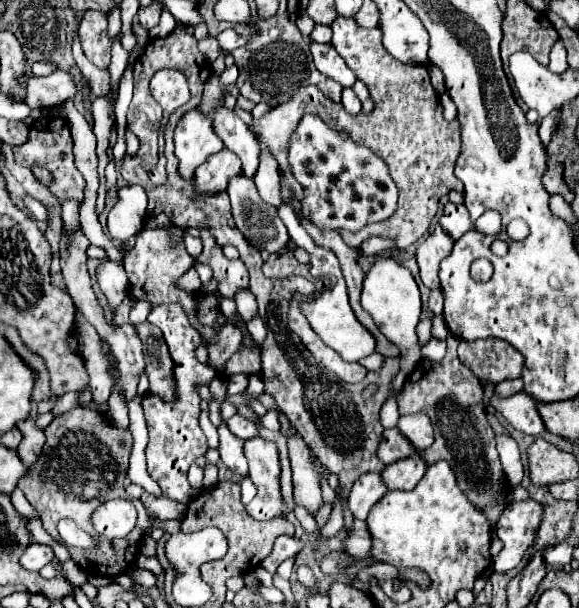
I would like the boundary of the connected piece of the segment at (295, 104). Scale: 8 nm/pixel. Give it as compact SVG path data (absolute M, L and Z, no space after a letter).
M337 17L331 29L333 29L335 49L339 49L347 65L353 67L353 73L357 75L357 79L367 85L371 99L375 103L373 111L371 113L361 111L357 115L351 115L341 105L329 103L329 99L325 99L319 89L303 87L287 103L273 107L259 121L253 121L251 129L253 133L259 131L261 141L269 145L279 167L283 167L287 177L285 179L287 183L283 183L285 191L291 187L295 191L293 195L299 201L303 199L303 187L291 173L287 153L289 153L291 135L295 133L303 115L313 113L321 117L327 125L331 125L331 129L345 131L355 143L369 147L383 161L387 161L389 175L399 189L397 211L383 223L367 225L365 229L355 233L347 229L337 229L337 233L343 237L343 241L349 247L359 247L363 239L369 239L373 235L383 239L393 239L395 245L401 249L409 247L429 231L431 219L435 217L439 207L439 197L449 193L451 189L463 191L463 183L453 175L455 161L459 157L459 143L461 143L459 121L449 123L443 119L443 107L439 103L435 89L431 87L429 71L421 69L421 65L401 63L395 57L391 57L391 53L387 53L387 49L381 43L383 33L379 27L365 29L355 19Z

